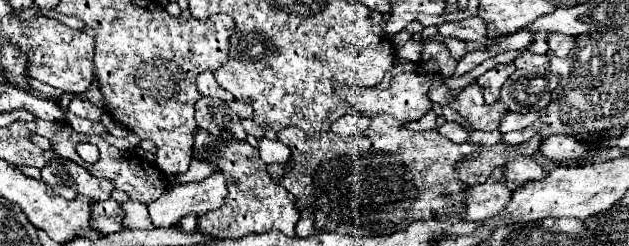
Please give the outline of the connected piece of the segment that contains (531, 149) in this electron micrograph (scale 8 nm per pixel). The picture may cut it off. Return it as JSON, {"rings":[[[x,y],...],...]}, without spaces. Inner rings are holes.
{"rings":[[[535,135],[535,137],[531,137],[529,141],[521,143],[521,145],[517,147],[517,155],[525,155],[525,157],[529,157],[529,155],[537,153],[537,149],[539,149],[539,141],[541,141],[541,139],[543,139],[543,137]]]}

